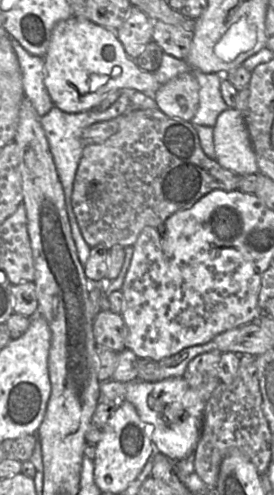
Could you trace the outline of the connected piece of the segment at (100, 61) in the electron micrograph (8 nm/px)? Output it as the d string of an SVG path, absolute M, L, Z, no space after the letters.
M71 16L55 25L44 58L44 84L46 89L54 106L66 113L77 114L89 111L113 90L134 89L148 96L154 96L161 87L153 73L142 70L135 60L127 55L114 31L84 17Z

